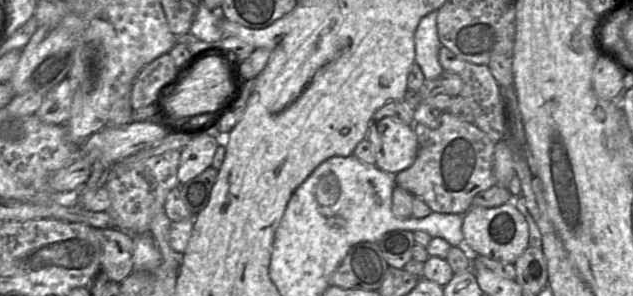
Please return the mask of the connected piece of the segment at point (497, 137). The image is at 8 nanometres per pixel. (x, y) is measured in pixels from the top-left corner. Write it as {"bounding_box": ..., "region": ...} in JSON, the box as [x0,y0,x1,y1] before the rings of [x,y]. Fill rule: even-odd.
{"bounding_box":[438,46,504,142],"region":[[[441,46],[439,50],[438,59],[444,71],[454,72],[461,77],[463,88],[460,92],[460,96],[469,103],[472,109],[474,115],[473,124],[486,133],[493,142],[502,140],[504,127],[499,85],[491,74],[488,66],[476,65],[461,60],[452,51],[443,46]]]}

